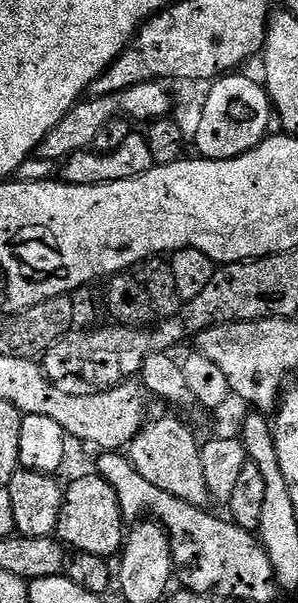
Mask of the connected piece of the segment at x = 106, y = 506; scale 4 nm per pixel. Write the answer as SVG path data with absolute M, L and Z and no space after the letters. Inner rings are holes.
M92 472L82 479L70 481L64 487L64 492L56 537L73 552L94 554L100 558L116 555L125 544L127 521L111 484L101 478L100 474Z

